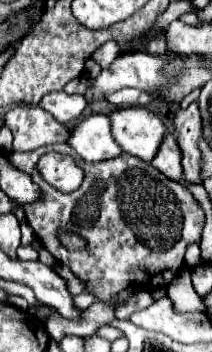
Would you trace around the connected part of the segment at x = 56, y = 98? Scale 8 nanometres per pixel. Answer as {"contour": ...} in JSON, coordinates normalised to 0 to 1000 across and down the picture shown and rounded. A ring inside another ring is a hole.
{"contour":[[[264,259],[264,264],[208,270],[179,298],[226,321],[245,321],[264,344],[321,349],[321,344],[349,344],[396,315],[406,281],[396,270],[321,270],[302,259]]]}

